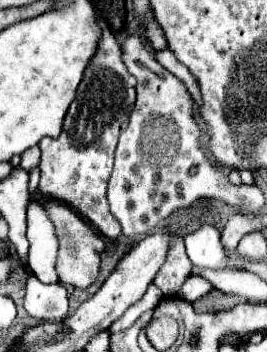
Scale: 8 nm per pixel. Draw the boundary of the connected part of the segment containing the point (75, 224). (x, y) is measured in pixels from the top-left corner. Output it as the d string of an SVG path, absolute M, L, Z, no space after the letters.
M44 198L40 204L56 228L56 238L60 244L58 260L56 260L56 272L58 272L60 282L72 284L78 288L88 288L98 278L98 270L100 270L98 254L102 254L106 248L104 240L98 236L98 232L94 228L90 228L90 224L80 214L76 214L66 204L60 204L58 200L48 200L48 198Z

